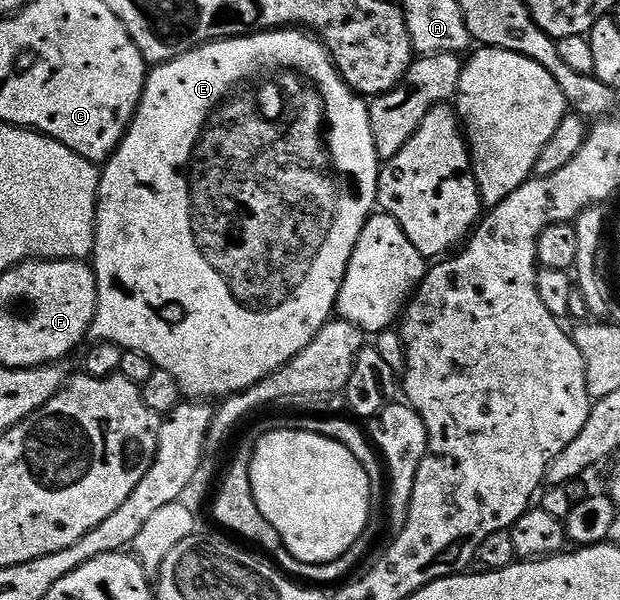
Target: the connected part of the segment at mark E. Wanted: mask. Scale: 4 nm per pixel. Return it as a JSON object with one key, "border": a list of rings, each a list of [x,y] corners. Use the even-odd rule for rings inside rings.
{"border":[[[276,29],[261,31],[258,35],[242,35],[239,39],[219,39],[215,43],[207,43],[204,47],[198,47],[196,51],[185,53],[173,61],[152,66],[139,107],[135,111],[133,121],[129,125],[121,145],[101,167],[99,204],[95,206],[95,249],[93,252],[93,260],[95,259],[93,270],[97,281],[97,309],[95,310],[95,320],[91,322],[90,338],[101,343],[115,343],[124,351],[145,353],[145,357],[152,359],[158,370],[177,377],[179,390],[184,396],[194,397],[199,401],[212,401],[211,399],[219,401],[224,397],[237,395],[240,391],[247,391],[250,387],[257,386],[262,379],[269,377],[289,361],[293,361],[293,357],[297,357],[297,353],[301,353],[301,349],[305,349],[305,345],[309,345],[317,337],[320,329],[332,318],[339,290],[345,281],[349,261],[353,257],[353,249],[357,245],[357,237],[361,237],[361,229],[365,229],[365,225],[377,211],[380,170],[381,160],[377,153],[377,145],[373,141],[369,107],[364,96],[357,95],[354,89],[343,80],[335,68],[335,63],[331,60],[331,55],[328,54],[327,48],[314,34],[308,33],[306,30]]]}

